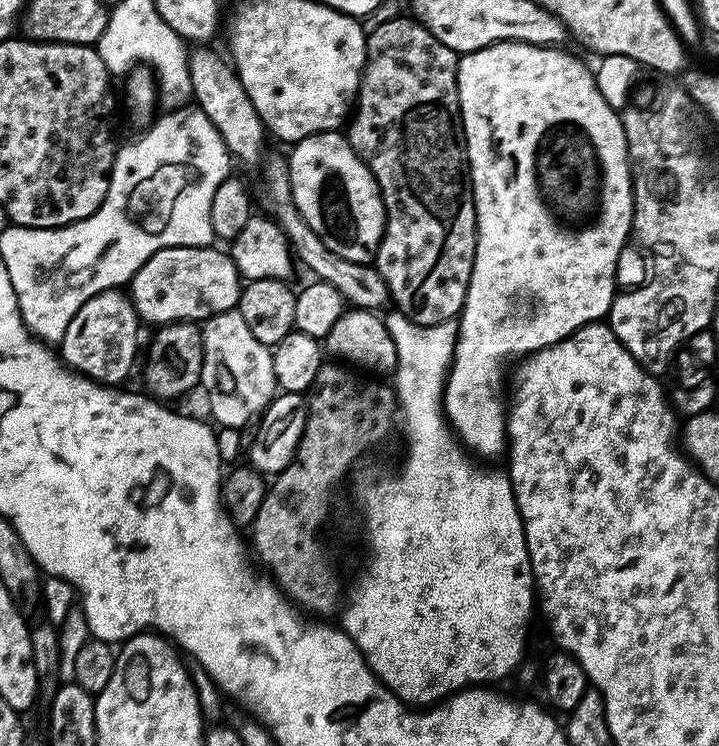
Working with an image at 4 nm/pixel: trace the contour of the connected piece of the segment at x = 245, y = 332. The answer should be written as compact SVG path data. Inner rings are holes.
M239 310L214 314L203 321L200 333L204 347L200 384L208 395L211 419L225 428L243 429L244 424L252 419L253 423L277 395L272 348L250 334L250 326L246 326Z

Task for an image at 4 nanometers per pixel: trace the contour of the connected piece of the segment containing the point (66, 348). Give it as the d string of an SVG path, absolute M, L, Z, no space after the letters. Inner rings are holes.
M113 290L110 292L99 292L70 318L70 326L66 326L66 334L60 339L58 345L58 355L65 364L74 372L80 372L83 376L89 376L100 384L109 386L120 386L124 379L132 372L132 367L136 364L136 351L140 348L140 328L142 321L140 315L134 310L131 299L127 295L123 296L123 291Z

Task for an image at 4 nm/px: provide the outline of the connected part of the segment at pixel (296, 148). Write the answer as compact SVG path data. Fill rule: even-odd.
M343 131L316 132L295 141L291 145L292 153L287 153L288 173L290 174L290 190L294 206L298 206L298 214L322 238L322 242L334 254L346 258L355 264L372 264L376 258L376 251L384 237L384 199L380 193L378 182L374 174L368 169L368 163L360 157L350 146L347 135Z

